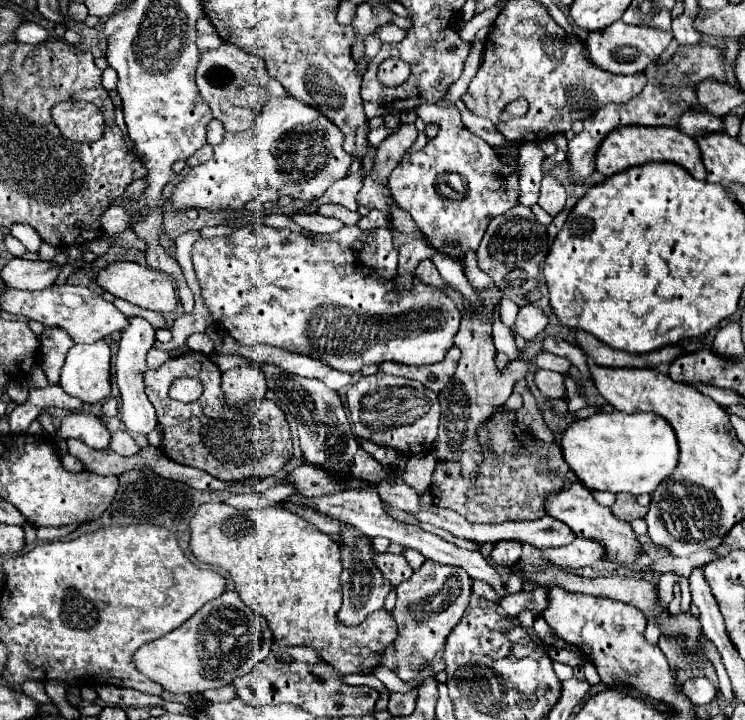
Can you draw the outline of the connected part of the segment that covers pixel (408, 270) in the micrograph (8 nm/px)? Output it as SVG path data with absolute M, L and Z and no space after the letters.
M422 238L418 240L412 240L410 244L402 244L402 248L398 248L398 254L400 254L400 274L398 274L398 284L406 288L406 284L410 284L410 278L414 276L414 270L416 266L426 260L426 258L432 258L436 250L424 242Z

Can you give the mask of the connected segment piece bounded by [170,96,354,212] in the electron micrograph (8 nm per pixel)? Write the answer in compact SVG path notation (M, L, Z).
M292 96L274 98L264 106L250 132L236 132L236 134L226 132L224 142L214 146L214 156L208 162L194 166L190 174L174 188L170 200L176 204L176 210L206 208L214 212L242 210L244 204L252 198L258 202L276 202L282 196L298 200L316 200L328 190L328 186L348 176L354 158L342 148L342 142L344 142L342 132L316 108L306 106L304 102Z

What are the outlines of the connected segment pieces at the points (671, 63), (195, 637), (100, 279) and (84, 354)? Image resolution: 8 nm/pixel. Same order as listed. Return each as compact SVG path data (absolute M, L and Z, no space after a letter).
M706 42L698 44L686 44L676 50L676 54L668 62L654 62L650 68L644 70L648 84L644 90L632 98L628 104L606 104L602 106L594 116L584 120L584 130L576 134L568 142L568 166L570 166L570 178L574 182L584 180L594 172L594 156L602 140L614 130L624 124L630 126L670 126L678 128L678 118L688 112L704 112L704 108L698 104L698 98L694 98L694 88L706 78L726 82L726 68L724 68L724 50L718 46L710 46Z
M224 592L222 596L204 604L190 620L186 620L182 626L178 626L170 634L140 646L134 652L132 660L138 672L144 672L148 680L158 682L164 690L174 694L196 694L196 692L206 692L212 688L226 686L234 678L248 674L260 660L264 660L270 654L272 644L274 642L272 642L272 634L266 620L250 612L250 608L240 600L238 592Z
M112 262L106 268L102 268L96 274L96 282L102 290L110 292L116 298L122 298L130 304L136 304L146 310L156 310L156 312L172 312L176 308L176 290L168 274L150 270L148 266L142 266L138 262Z
M104 340L74 344L62 368L62 390L88 404L110 396L110 356L110 346Z

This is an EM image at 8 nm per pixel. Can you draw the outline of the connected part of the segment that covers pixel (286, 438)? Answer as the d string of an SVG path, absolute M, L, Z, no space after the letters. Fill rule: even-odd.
M190 352L176 358L168 358L158 370L144 372L146 396L156 408L156 420L162 428L162 452L170 460L200 468L218 480L240 482L244 478L272 476L292 458L292 432L284 412L270 400L258 404L256 414L244 416L224 406L224 394L220 390L220 370L202 352ZM176 378L198 378L204 384L204 394L192 402L184 404L168 396L168 386Z

